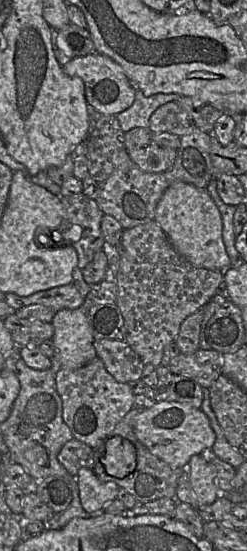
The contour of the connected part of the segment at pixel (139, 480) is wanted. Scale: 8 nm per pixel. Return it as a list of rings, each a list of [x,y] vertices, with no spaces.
[[[133,407],[123,419],[115,426],[113,433],[123,438],[128,439],[135,447],[136,450],[136,466],[135,469],[126,475],[125,477],[118,478],[107,473],[104,466],[101,463],[101,456],[103,447],[101,450],[94,450],[94,465],[93,472],[95,475],[104,482],[114,482],[119,487],[124,488],[130,493],[137,502],[146,503],[163,497],[173,498],[175,500],[176,488],[179,478],[181,477],[183,470],[170,466],[165,461],[161,460],[157,456],[153,455],[135,436],[134,426],[138,414],[144,409]]]

